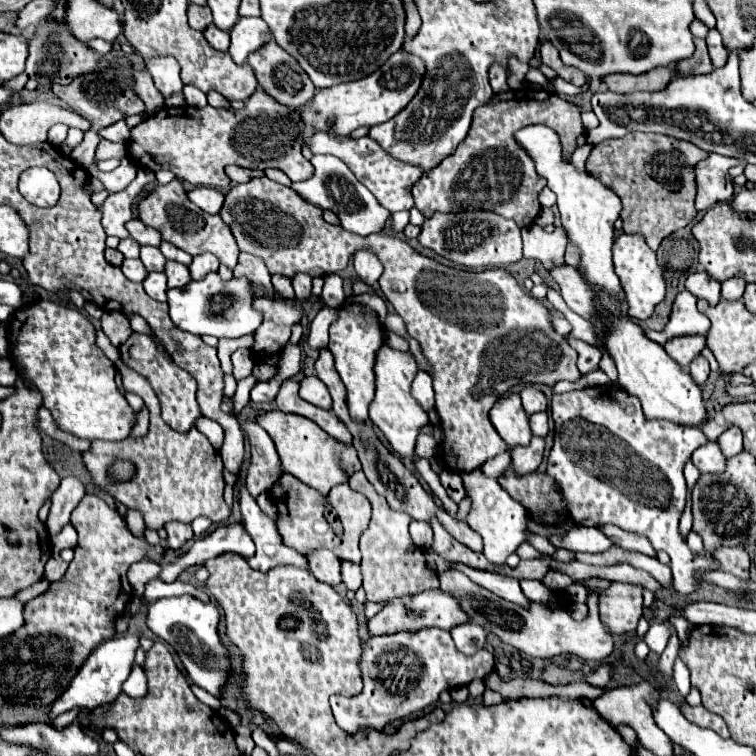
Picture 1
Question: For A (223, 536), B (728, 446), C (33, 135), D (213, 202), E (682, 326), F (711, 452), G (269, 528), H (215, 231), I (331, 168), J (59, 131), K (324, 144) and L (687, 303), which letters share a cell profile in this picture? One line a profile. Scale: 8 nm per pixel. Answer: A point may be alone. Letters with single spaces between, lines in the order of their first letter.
A
B
C
D
E L
F
G
H
I
J
K

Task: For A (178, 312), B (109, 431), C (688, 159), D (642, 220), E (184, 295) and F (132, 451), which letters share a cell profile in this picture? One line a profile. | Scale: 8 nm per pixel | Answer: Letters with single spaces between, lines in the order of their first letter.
A E
B
C D
F

